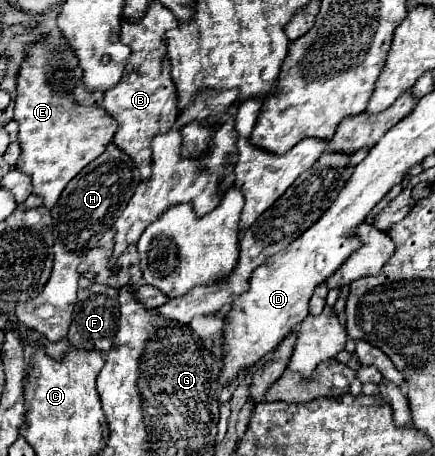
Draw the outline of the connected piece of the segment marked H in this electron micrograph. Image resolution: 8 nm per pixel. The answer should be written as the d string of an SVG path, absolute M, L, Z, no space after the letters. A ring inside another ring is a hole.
M110 143L100 157L96 157L86 169L82 169L62 191L56 207L52 207L54 219L54 267L50 279L42 293L34 299L16 305L16 317L22 325L36 329L48 341L60 341L66 337L72 311L76 307L76 289L78 289L78 265L84 255L98 243L98 239L114 225L118 215L124 211L134 189L140 183L140 173L134 167L132 159Z

